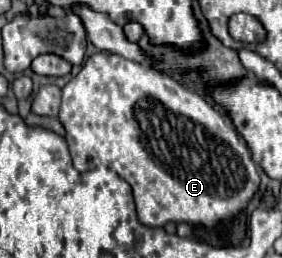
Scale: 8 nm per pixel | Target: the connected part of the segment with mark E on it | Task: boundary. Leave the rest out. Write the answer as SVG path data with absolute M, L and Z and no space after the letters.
M95 53L93 57L87 59L87 63L83 65L83 69L79 71L79 75L75 75L63 89L63 101L61 101L61 109L59 109L59 119L65 125L65 139L69 143L69 153L73 159L73 167L81 171L81 165L105 165L109 169L113 169L121 179L125 179L131 187L133 187L133 195L135 195L135 203L137 203L137 215L139 221L147 227L163 227L165 223L173 221L173 223L193 223L193 225L205 225L205 227L215 227L221 221L229 221L233 219L239 211L245 209L247 201L257 193L259 189L259 171L257 165L253 163L247 145L239 139L235 127L215 109L211 107L201 95L197 95L195 91L183 87L181 83L173 81L169 75L159 73L155 69L151 69L149 65L143 63L135 63L129 59L123 59L121 55L109 55L109 53Z

